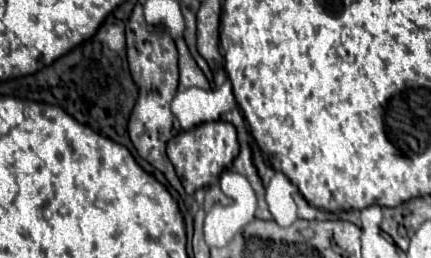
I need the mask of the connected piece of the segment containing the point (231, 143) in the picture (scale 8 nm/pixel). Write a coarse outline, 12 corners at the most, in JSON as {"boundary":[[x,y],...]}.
{"boundary":[[223,120],[167,144],[187,194],[211,184],[239,154]]}

